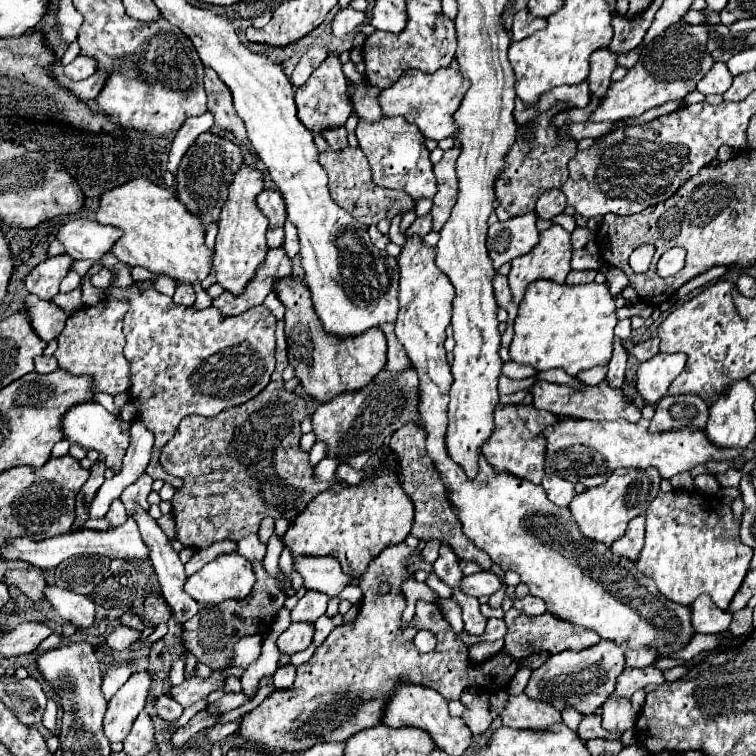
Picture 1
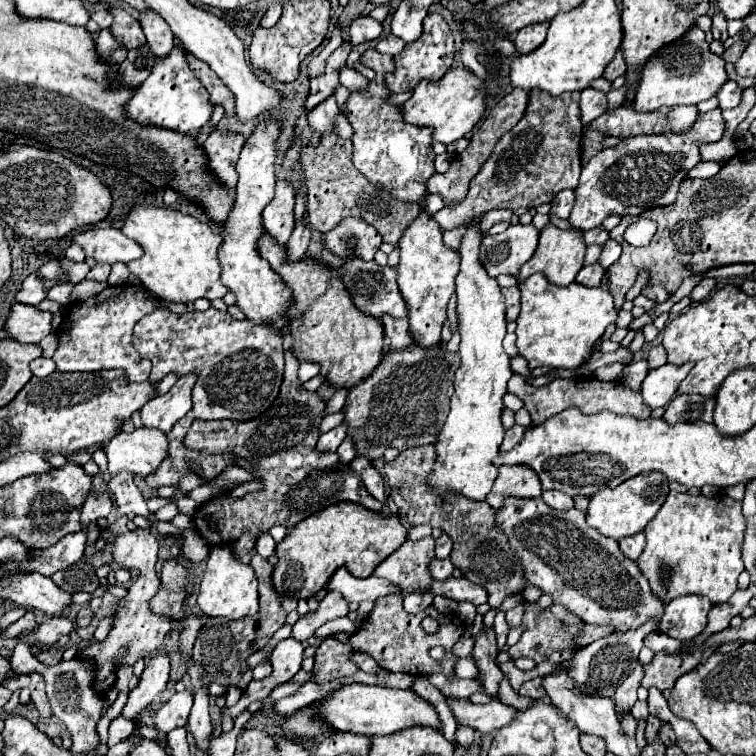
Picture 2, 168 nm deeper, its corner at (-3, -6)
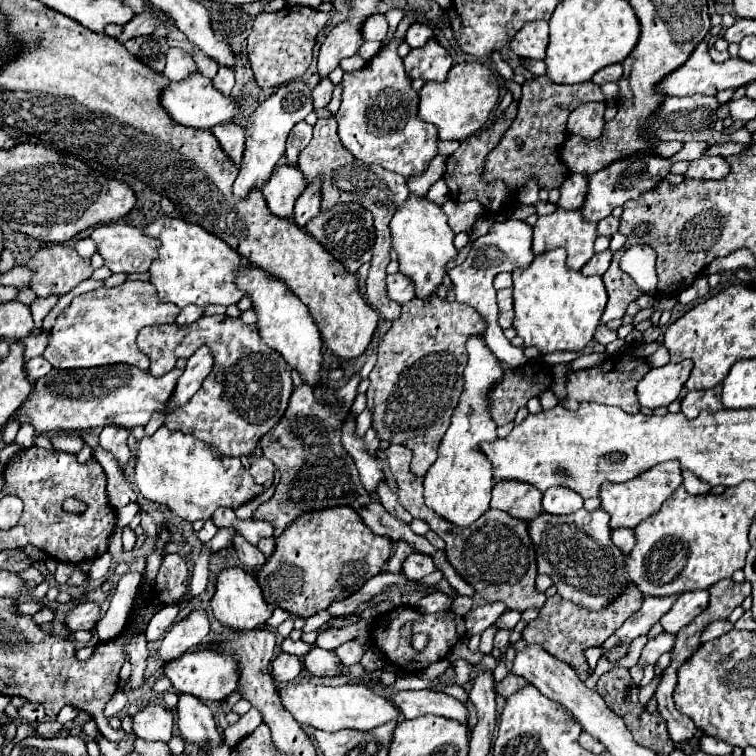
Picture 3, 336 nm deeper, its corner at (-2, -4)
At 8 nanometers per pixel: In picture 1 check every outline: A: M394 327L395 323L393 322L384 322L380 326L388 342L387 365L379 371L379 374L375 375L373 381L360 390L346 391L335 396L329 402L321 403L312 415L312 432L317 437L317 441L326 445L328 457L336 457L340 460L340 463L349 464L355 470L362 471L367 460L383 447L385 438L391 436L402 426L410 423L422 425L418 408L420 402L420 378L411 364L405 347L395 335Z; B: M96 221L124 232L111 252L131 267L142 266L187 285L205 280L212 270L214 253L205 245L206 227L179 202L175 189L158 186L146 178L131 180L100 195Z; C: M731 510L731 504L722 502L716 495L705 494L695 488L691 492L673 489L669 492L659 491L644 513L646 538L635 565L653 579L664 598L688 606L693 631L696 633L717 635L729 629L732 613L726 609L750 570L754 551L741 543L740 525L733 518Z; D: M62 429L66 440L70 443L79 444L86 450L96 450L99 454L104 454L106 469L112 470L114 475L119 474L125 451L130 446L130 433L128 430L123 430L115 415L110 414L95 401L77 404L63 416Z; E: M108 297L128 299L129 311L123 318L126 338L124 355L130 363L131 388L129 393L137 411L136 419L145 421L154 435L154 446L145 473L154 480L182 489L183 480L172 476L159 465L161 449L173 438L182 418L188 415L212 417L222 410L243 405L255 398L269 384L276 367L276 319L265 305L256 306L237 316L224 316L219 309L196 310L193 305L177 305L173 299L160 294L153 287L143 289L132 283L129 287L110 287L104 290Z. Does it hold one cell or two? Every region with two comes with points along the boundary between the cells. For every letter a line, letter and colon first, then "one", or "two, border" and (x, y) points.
A: two, border (411, 366), (396, 372), (385, 367)
B: one
C: two, border (689, 606), (701, 593), (706, 593), (719, 608), (725, 611)
D: one
E: one

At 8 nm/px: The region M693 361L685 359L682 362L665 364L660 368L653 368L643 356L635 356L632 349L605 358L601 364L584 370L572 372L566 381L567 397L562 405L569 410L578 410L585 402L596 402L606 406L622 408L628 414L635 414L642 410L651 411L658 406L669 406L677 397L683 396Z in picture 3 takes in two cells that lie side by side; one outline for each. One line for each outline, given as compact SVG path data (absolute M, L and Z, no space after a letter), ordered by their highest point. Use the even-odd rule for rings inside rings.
M629 348L623 354L615 354L615 356L605 358L597 366L572 372L566 381L567 397L561 403L573 411L578 410L579 406L585 402L596 402L597 404L622 408L628 414L635 414L643 410L637 398L636 386L651 368L646 358L635 356L632 349Z
M693 361L665 364L660 368L651 368L636 386L637 398L643 410L651 411L658 406L669 406L677 397L683 396Z

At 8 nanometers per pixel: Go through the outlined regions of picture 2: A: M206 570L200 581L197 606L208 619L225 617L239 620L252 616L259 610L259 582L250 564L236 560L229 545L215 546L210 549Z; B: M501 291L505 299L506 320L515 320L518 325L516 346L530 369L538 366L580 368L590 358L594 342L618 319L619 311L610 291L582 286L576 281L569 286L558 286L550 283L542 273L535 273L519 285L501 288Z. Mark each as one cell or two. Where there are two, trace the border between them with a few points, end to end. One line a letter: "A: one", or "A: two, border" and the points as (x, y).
A: one
B: two, border (519, 285), (520, 311), (516, 320)

